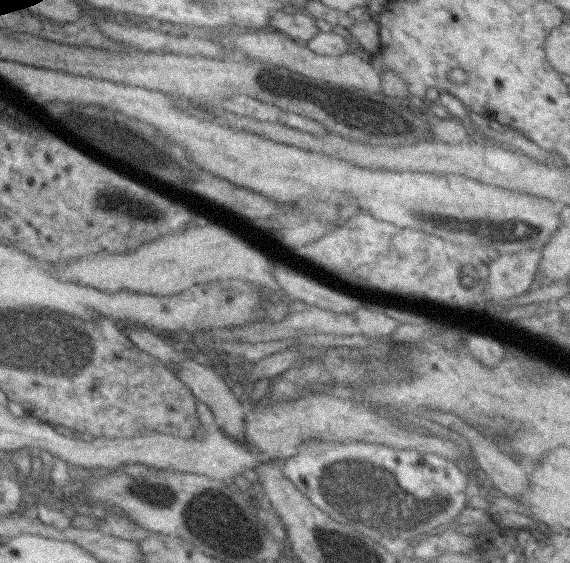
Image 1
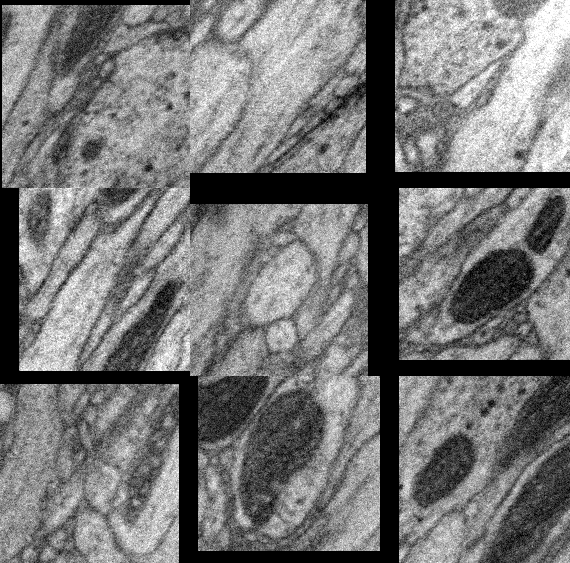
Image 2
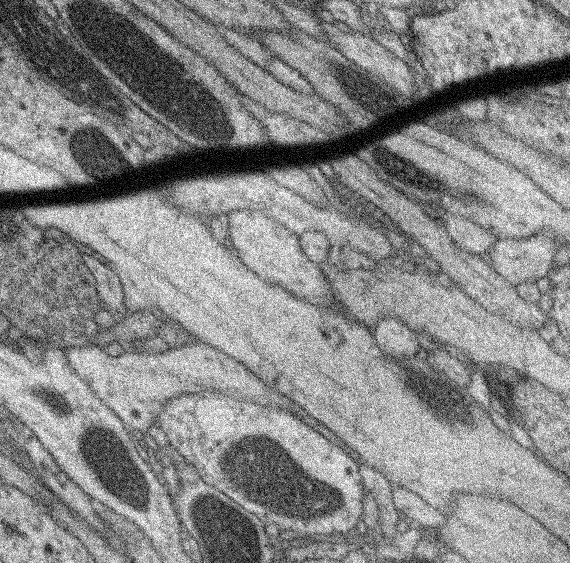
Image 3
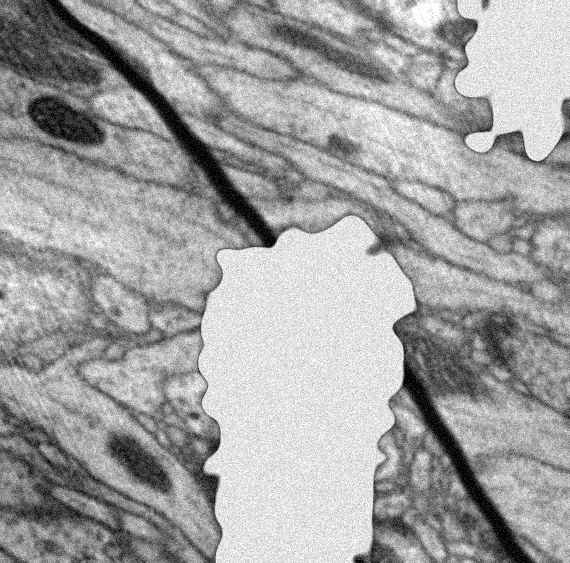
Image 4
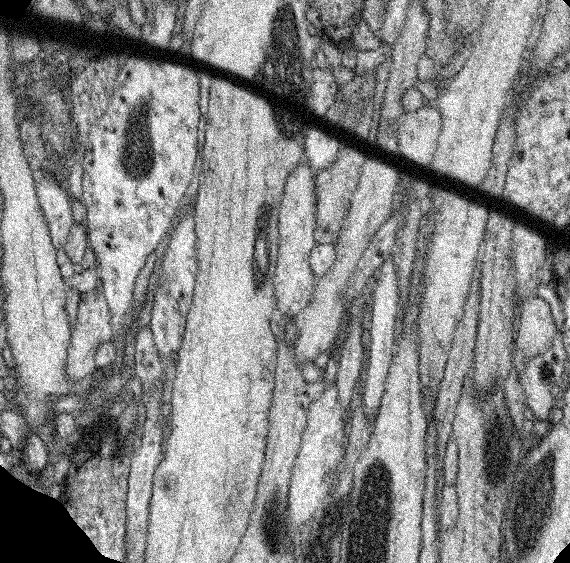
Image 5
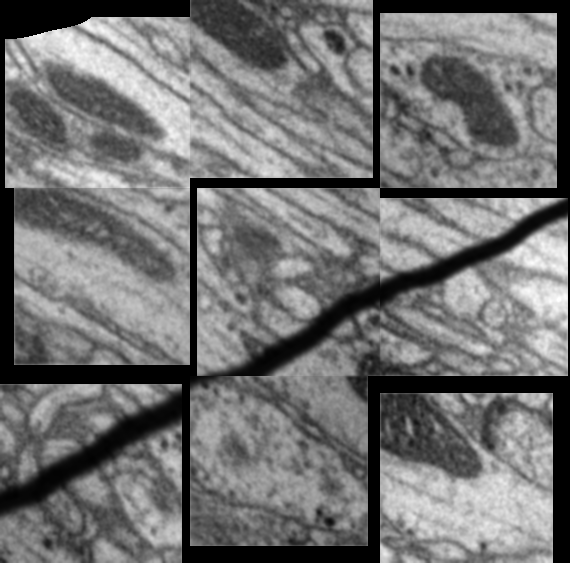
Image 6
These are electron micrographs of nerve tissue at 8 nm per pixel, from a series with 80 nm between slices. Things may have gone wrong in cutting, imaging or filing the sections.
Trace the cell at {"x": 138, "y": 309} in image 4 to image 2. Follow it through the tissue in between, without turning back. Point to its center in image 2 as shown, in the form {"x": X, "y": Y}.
{"x": 464, "y": 97}

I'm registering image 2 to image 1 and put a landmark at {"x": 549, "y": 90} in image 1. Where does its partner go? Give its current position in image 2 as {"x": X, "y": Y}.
{"x": 80, "y": 187}

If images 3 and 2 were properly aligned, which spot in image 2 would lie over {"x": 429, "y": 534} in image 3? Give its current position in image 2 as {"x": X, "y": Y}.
{"x": 204, "y": 42}

